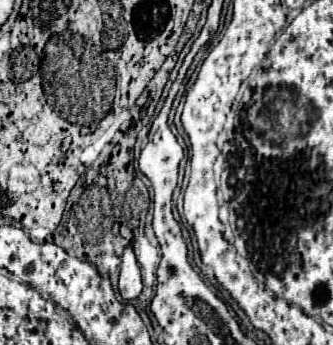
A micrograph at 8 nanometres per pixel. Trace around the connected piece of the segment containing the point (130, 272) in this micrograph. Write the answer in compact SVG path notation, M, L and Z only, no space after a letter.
M127 245L121 255L121 275L119 275L119 293L125 301L137 299L141 293L141 273L135 259L133 247Z

